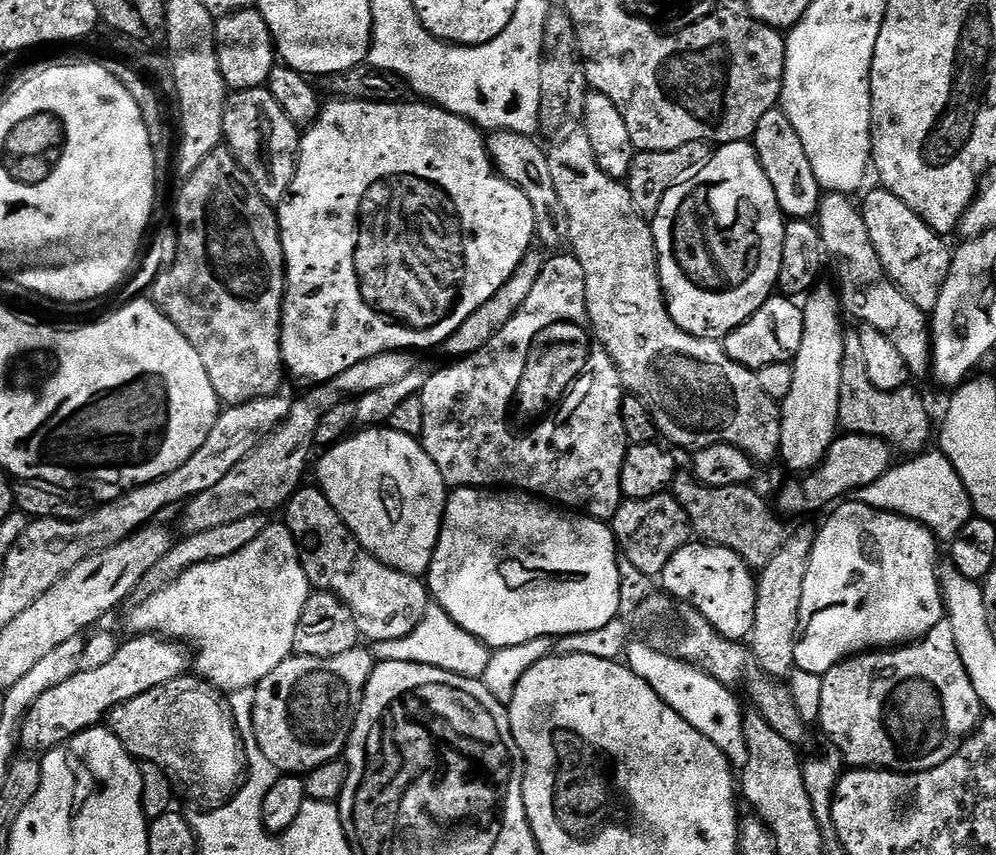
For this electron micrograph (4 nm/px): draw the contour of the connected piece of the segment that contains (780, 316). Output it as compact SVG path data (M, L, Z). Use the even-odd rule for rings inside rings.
M774 294L742 326L723 337L726 354L743 368L759 370L775 364L786 364L796 359L802 346L804 310L795 299Z

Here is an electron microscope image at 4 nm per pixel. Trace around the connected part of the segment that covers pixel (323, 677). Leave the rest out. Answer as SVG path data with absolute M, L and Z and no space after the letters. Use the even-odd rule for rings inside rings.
M357 646L338 654L334 658L314 658L313 656L287 656L266 678L262 678L254 691L254 734L258 738L258 748L276 767L280 774L307 774L318 766L326 766L331 760L341 759L348 747L348 735L352 732L352 721L360 699L364 696L366 682L374 667L369 649Z

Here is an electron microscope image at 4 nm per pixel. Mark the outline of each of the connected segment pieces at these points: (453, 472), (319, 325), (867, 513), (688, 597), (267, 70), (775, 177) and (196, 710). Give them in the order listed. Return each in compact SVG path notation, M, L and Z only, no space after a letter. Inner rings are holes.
M552 254L545 259L542 274L538 274L538 282L534 282L534 290L530 290L530 298L526 298L526 302L512 315L510 322L506 322L506 326L500 328L485 348L480 348L471 356L457 359L449 368L442 368L425 379L424 388L418 393L422 402L422 434L418 439L423 444L426 454L430 454L434 466L438 466L449 489L519 490L539 496L541 500L553 505L563 506L568 510L579 510L594 520L610 522L614 514L618 514L625 499L620 479L624 459L630 447L626 426L622 424L622 402L626 389L610 354L589 331L586 274L582 274L582 266L571 254L558 255L562 254Z
M338 98L333 104L325 103L321 107L320 115L316 117L315 124L301 135L300 157L294 174L294 182L290 186L288 195L278 205L278 215L280 218L282 250L284 251L284 275L286 277L284 282L284 309L280 315L280 349L282 350L287 375L291 379L293 376L294 379L308 384L304 386L328 384L334 378L338 378L338 374L342 374L346 370L350 370L352 366L358 366L363 360L374 358L383 352L403 352L405 350L417 350L416 348L436 348L439 344L440 347L447 345L448 340L462 326L462 322L466 322L466 318L470 318L470 314L474 314L474 310L478 310L483 304L490 302L490 298L494 298L494 294L498 294L498 290L502 290L504 283L512 277L514 270L518 270L522 258L528 255L534 241L537 239L535 210L532 208L529 198L526 198L526 194L518 186L504 180L493 167L493 159L488 155L486 136L481 129L477 128L471 120L463 120L461 116L454 116L449 112L444 112L427 102L416 102L413 108L408 108L405 112L402 105L403 103L400 102L368 103L366 101Z
M861 502L848 503L841 503L835 509L837 512L824 525L819 525L806 570L806 583L802 586L801 630L796 641L796 668L799 671L809 672L821 678L835 664L840 664L849 657L867 653L869 650L888 650L893 646L907 646L915 641L923 640L927 632L934 630L934 626L938 626L946 618L944 590L941 580L942 572L939 567L936 569L936 544L938 545L936 533L916 520L908 519L907 516L898 516L894 512L882 512L878 508L872 508L871 505Z
M689 542L675 552L670 562L666 562L658 580L664 583L663 591L667 595L694 606L718 634L741 642L751 637L757 577L734 550L707 542Z
M259 10L229 12L215 21L215 59L221 76L233 93L267 85L278 57L266 22Z
M779 107L771 108L766 114L762 114L762 118L758 118L754 143L762 170L766 170L770 186L774 186L774 198L778 198L778 206L783 210L785 217L793 220L815 217L820 211L822 189L818 178L814 178L810 158L806 158L802 138L798 138L798 130L794 130L784 111Z
M195 674L179 676L177 680L154 686L138 698L130 698L116 705L106 717L107 727L120 739L122 746L137 761L158 762L162 770L178 785L178 792L200 806L219 806L228 803L236 795L246 776L246 749L236 730L229 697L221 689L201 680Z

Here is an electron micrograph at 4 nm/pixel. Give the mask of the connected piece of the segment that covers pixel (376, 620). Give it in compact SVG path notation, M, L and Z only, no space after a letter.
M319 487L297 488L283 512L283 523L294 538L309 585L346 602L365 641L393 641L406 638L415 630L430 605L428 585L421 577L399 572L374 559L348 529L338 510L330 506Z

